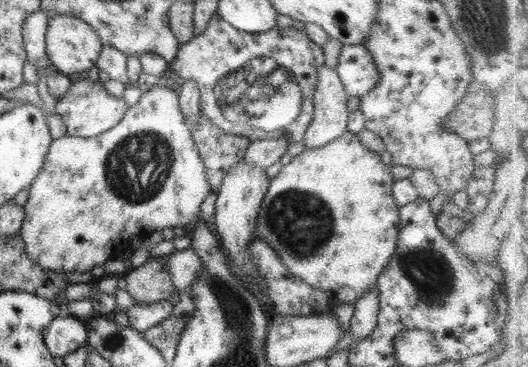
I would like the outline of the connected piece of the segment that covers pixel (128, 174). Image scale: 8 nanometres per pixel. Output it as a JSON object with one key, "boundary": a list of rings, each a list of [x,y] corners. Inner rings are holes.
{"boundary":[[[156,86],[146,93],[142,93],[142,97],[139,99],[137,105],[131,107],[113,129],[102,133],[100,136],[85,139],[65,134],[65,136],[54,139],[51,142],[43,168],[39,175],[35,177],[35,180],[33,180],[33,184],[29,186],[27,202],[25,202],[23,209],[25,212],[25,221],[23,221],[23,225],[18,233],[23,238],[27,256],[35,261],[36,264],[39,264],[39,267],[45,270],[62,271],[64,273],[87,273],[91,272],[93,267],[104,265],[109,258],[121,257],[131,237],[145,237],[155,231],[186,226],[194,220],[199,222],[197,217],[199,216],[201,203],[207,199],[207,193],[211,193],[211,191],[211,184],[209,184],[206,176],[206,166],[199,156],[198,146],[194,142],[193,130],[186,123],[185,116],[180,110],[178,94],[173,90]]]}

